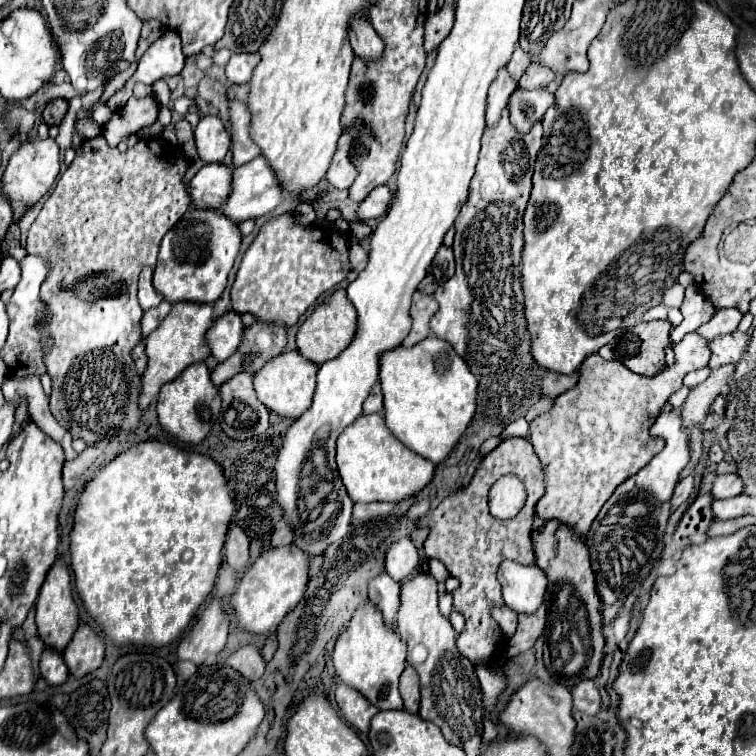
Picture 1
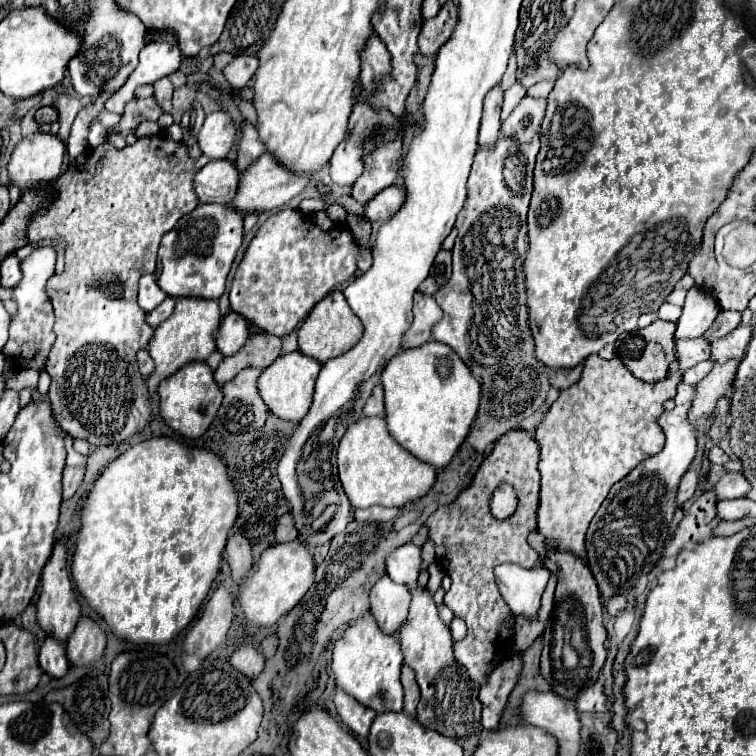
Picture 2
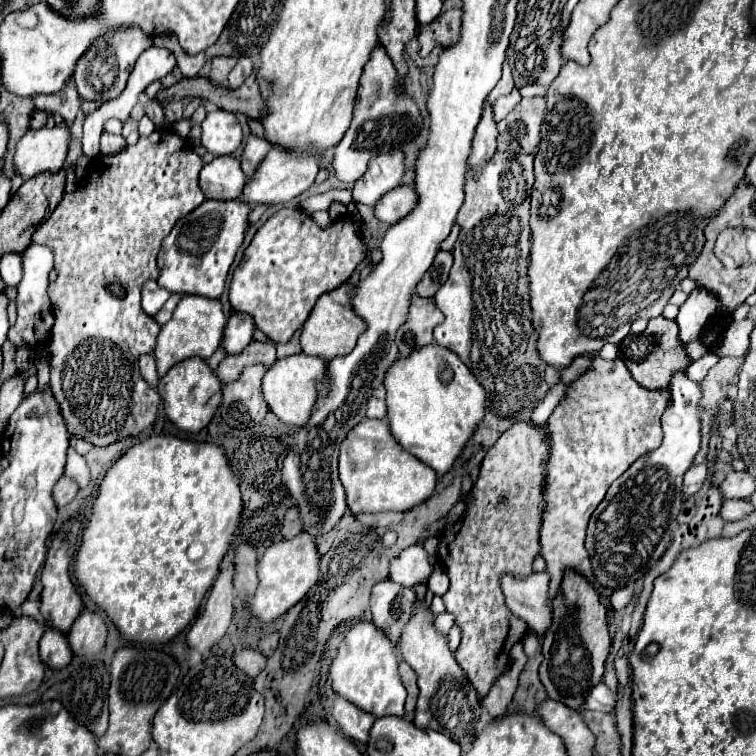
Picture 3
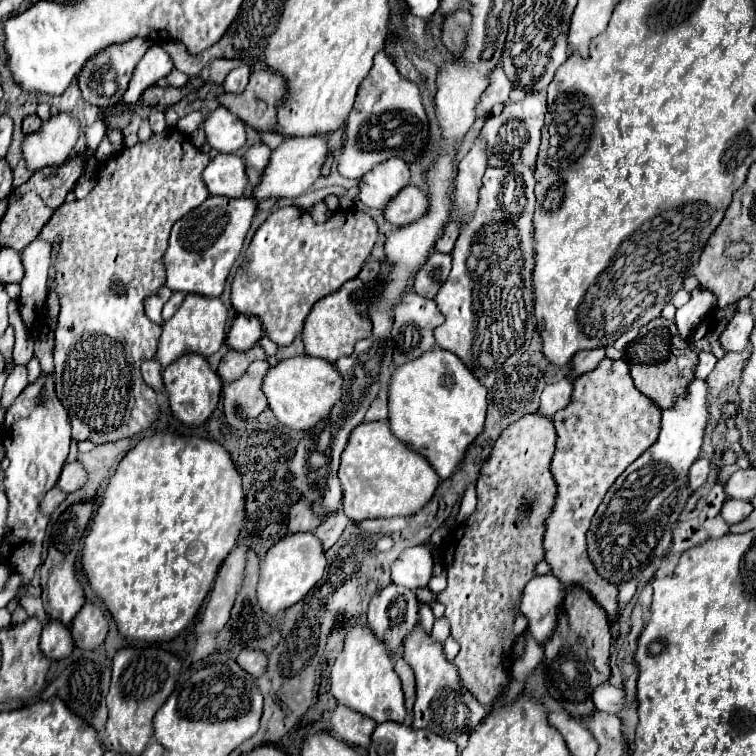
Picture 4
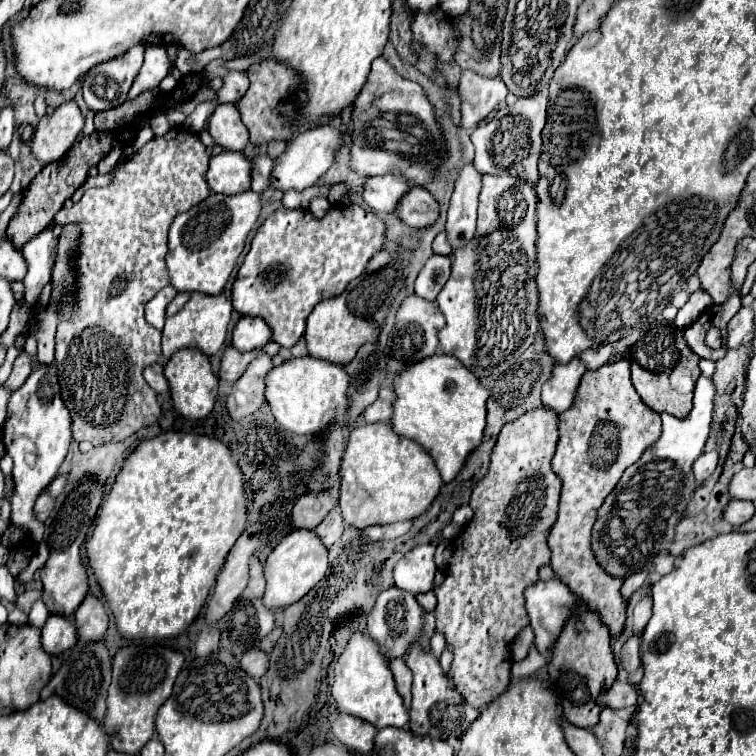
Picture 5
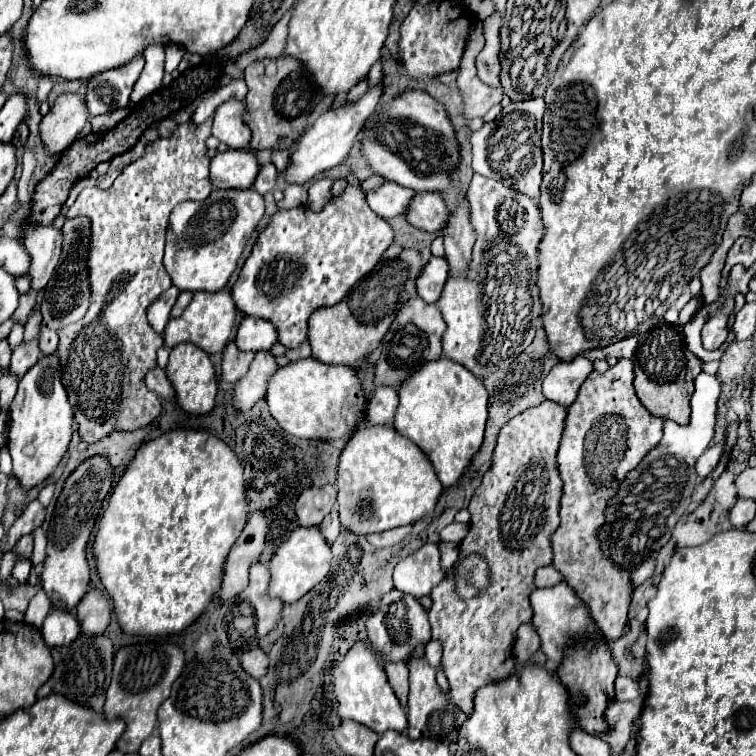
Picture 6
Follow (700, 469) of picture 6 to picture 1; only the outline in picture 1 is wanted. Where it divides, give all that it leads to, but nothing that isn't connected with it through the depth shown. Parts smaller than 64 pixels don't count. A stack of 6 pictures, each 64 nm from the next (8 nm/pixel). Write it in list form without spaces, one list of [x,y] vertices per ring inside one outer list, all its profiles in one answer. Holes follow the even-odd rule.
[[[690,474],[690,476],[682,478],[682,480],[678,482],[678,486],[676,486],[674,496],[672,496],[672,510],[676,510],[682,502],[686,502],[686,500],[690,498],[692,490],[694,490],[694,476]]]

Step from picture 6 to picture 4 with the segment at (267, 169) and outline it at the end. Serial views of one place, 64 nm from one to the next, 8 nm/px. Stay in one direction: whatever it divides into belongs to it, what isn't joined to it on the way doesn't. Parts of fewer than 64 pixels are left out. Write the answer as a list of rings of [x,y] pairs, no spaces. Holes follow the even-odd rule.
[[[256,144],[246,152],[244,156],[246,174],[252,186],[260,184],[260,176],[264,174],[264,168],[268,166],[268,156],[270,156],[270,148],[266,144]]]

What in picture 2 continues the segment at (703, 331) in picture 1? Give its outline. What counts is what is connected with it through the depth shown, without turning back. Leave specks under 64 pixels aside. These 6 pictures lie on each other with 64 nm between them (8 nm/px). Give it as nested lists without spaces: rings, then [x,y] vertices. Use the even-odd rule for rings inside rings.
[[[720,310],[720,316],[714,320],[714,324],[706,330],[704,338],[708,342],[724,336],[726,332],[730,332],[732,328],[736,328],[740,324],[740,312],[732,312],[732,310]]]

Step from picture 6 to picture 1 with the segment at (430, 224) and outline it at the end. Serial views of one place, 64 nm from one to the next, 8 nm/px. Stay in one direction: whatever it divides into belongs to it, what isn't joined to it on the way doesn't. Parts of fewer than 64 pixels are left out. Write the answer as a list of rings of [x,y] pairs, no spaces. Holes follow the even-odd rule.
[[[378,186],[368,194],[368,200],[364,200],[358,206],[358,218],[360,220],[370,220],[370,218],[380,218],[388,212],[388,204],[392,204],[392,192],[388,186]]]

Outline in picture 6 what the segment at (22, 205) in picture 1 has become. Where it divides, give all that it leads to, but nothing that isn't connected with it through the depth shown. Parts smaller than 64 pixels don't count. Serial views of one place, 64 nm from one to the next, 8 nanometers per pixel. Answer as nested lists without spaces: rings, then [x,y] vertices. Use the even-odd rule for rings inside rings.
[[[66,92],[56,98],[50,112],[40,122],[42,142],[50,154],[64,152],[88,122],[84,100],[76,92]]]

